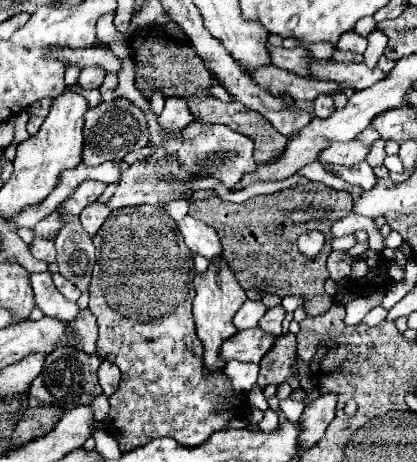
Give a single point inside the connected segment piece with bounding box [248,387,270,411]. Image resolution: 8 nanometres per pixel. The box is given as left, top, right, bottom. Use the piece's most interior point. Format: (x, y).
(258, 400)

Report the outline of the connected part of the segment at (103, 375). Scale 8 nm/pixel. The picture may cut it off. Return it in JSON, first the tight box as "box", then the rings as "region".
{"box":[98,360,121,397],"region":[[[103,360],[98,369],[99,383],[103,389],[103,393],[109,397],[118,388],[121,380],[121,372],[114,363]]]}

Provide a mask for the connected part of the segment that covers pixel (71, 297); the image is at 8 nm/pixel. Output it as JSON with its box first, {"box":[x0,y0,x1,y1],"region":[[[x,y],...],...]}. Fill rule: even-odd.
{"box":[54,273,80,301],"region":[[[60,273],[54,275],[54,285],[56,285],[56,289],[58,289],[68,301],[78,301],[80,291],[78,291],[70,281],[66,281],[64,277],[60,277]]]}

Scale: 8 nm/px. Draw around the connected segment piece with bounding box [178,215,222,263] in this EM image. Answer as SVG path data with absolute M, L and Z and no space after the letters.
M186 215L178 223L178 227L180 227L180 233L186 239L186 245L194 253L206 257L210 263L214 259L222 259L222 243L220 243L216 231L210 225L204 225L202 221L196 221L194 217Z

